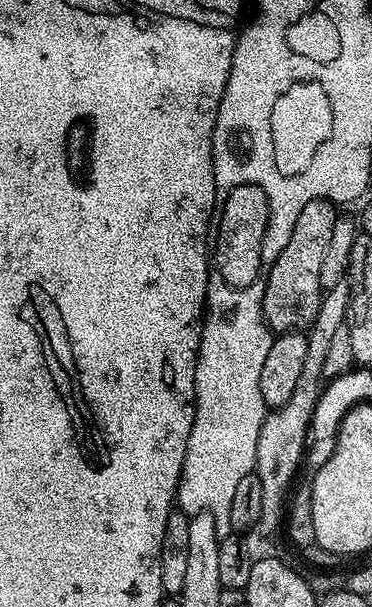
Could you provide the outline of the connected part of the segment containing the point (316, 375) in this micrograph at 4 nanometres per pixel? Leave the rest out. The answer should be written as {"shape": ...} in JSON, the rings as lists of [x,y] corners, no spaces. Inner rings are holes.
{"shape":[[[343,282],[325,289],[322,293],[320,310],[316,314],[314,323],[306,332],[308,342],[308,355],[304,358],[304,370],[296,382],[296,390],[292,398],[284,402],[284,406],[267,411],[264,426],[260,426],[260,442],[256,442],[256,462],[254,472],[260,478],[260,487],[264,494],[261,531],[279,531],[284,520],[284,509],[288,504],[288,497],[292,492],[290,479],[298,472],[298,463],[304,460],[304,449],[308,444],[310,431],[310,415],[316,410],[316,402],[321,396],[324,387],[322,371],[324,370],[324,357],[328,354],[328,346],[336,330],[346,323],[346,315],[350,309],[350,285]]]}

